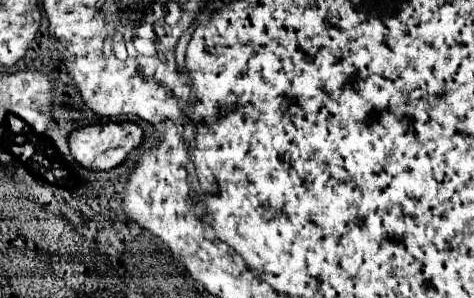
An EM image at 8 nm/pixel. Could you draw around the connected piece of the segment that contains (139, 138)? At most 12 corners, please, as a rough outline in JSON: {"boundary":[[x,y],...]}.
{"boundary":[[132,121],[86,125],[70,151],[96,171],[118,167],[144,141]]}

